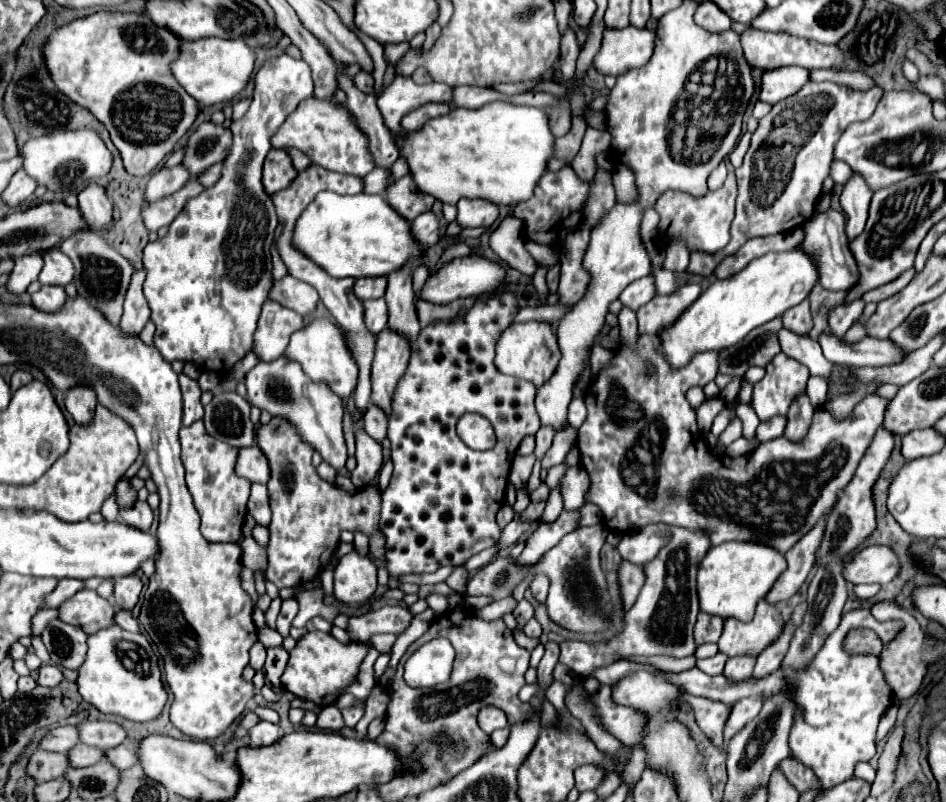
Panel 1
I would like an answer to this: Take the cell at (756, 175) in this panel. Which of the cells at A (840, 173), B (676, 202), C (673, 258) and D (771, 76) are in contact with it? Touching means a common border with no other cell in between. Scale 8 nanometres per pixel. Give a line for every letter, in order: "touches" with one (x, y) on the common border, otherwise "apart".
A: touches (830, 166)
B: touches (729, 226)
C: touches (688, 263)
D: touches (791, 95)

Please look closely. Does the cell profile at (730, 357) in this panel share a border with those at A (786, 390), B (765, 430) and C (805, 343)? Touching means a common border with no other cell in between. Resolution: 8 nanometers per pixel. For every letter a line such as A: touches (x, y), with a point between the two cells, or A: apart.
A: touches (773, 358)
B: apart
C: touches (779, 340)

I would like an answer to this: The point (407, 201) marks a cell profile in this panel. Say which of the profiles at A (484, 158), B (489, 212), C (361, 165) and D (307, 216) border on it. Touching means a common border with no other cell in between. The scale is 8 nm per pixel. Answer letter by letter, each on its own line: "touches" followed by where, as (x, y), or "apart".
A: touches (419, 189)
B: apart
C: apart
D: touches (395, 209)

